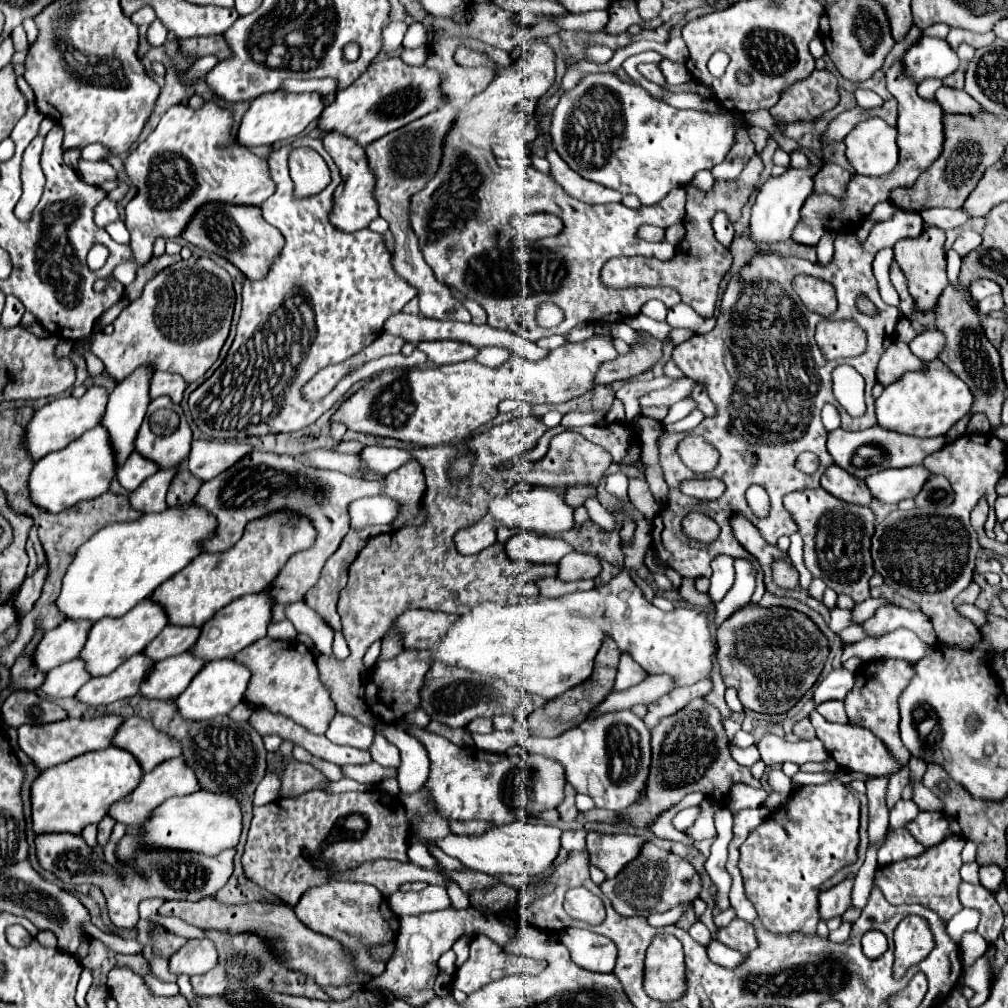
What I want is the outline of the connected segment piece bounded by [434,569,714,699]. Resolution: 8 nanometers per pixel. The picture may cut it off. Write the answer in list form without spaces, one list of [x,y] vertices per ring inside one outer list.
[[[624,569],[608,585],[594,587],[592,591],[578,591],[562,595],[556,599],[548,597],[510,597],[504,603],[478,605],[470,613],[458,619],[458,625],[438,645],[434,659],[446,665],[458,665],[474,673],[486,673],[502,677],[514,687],[526,689],[530,693],[542,695],[546,699],[556,699],[562,693],[584,683],[592,675],[594,657],[600,645],[610,637],[620,653],[628,653],[646,673],[660,675],[666,673],[678,681],[678,685],[692,685],[694,681],[706,679],[712,667],[714,645],[708,631],[708,619],[704,613],[674,609],[670,613],[660,611],[642,595],[640,587],[630,579]]]

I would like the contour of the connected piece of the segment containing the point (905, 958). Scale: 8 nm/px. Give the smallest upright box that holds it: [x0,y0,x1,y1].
[894,917,934,979]

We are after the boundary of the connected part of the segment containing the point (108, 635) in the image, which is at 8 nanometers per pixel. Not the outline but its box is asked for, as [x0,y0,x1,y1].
[80,599,168,677]

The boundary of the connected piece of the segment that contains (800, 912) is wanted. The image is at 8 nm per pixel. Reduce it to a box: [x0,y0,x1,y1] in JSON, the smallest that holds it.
[740,781,860,933]

